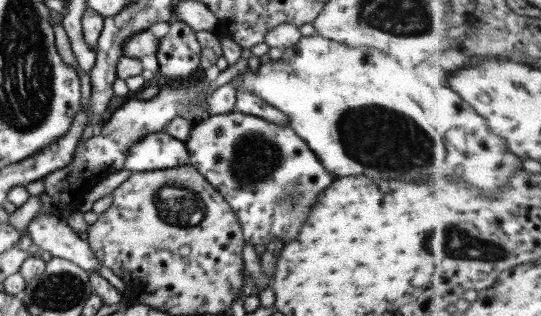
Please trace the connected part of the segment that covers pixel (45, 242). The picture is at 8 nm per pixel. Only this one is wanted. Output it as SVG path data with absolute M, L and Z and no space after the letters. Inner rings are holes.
M38 214L26 231L40 252L46 251L68 260L88 274L100 272L100 264L88 247L87 240L81 240L66 221L58 220L56 216Z

